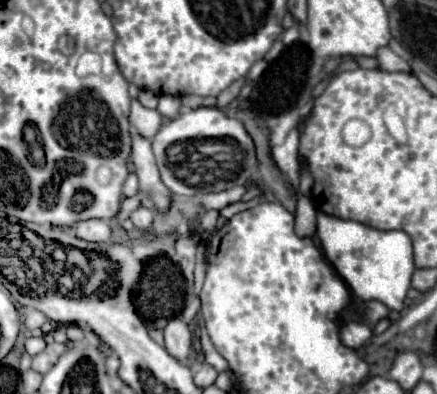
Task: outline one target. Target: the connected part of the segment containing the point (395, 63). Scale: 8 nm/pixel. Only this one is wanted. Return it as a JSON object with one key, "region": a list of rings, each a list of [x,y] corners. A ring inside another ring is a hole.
{"region":[[[388,46],[378,50],[378,62],[380,62],[380,68],[386,72],[410,72],[410,64],[400,56],[396,56]]]}

